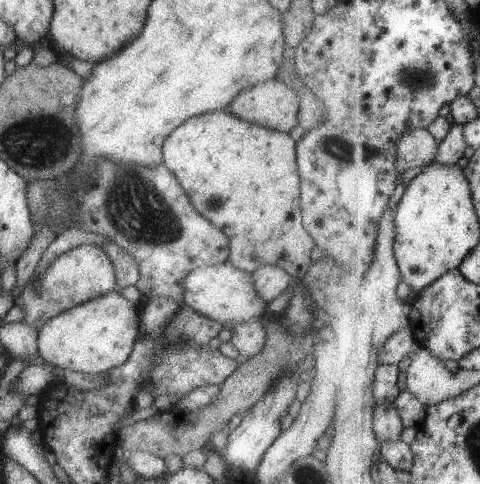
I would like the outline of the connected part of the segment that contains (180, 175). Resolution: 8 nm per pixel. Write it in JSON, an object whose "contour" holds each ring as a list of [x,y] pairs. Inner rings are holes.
{"contour":[[[217,111],[191,116],[163,140],[163,166],[175,176],[197,214],[229,240],[228,262],[238,270],[251,273],[259,266],[271,265],[281,268],[291,278],[301,280],[312,264],[310,253],[314,242],[301,222],[295,144],[288,133],[273,131],[233,114]]]}

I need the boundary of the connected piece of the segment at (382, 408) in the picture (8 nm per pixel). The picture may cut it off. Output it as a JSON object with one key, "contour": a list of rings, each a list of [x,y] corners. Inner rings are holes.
{"contour":[[[381,400],[374,409],[373,430],[381,447],[388,441],[401,440],[404,426],[394,400]]]}

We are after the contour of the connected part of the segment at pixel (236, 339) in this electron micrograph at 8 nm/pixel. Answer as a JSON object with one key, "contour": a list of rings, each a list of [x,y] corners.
{"contour":[[[258,320],[235,324],[230,332],[231,344],[239,355],[249,359],[263,349],[266,334]]]}

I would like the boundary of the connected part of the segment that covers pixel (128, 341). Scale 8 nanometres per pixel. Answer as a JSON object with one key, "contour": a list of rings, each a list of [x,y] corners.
{"contour":[[[118,289],[77,304],[49,318],[39,328],[36,339],[39,361],[84,374],[105,373],[121,366],[130,357],[132,347],[141,335],[137,314],[136,306],[123,298]]]}

